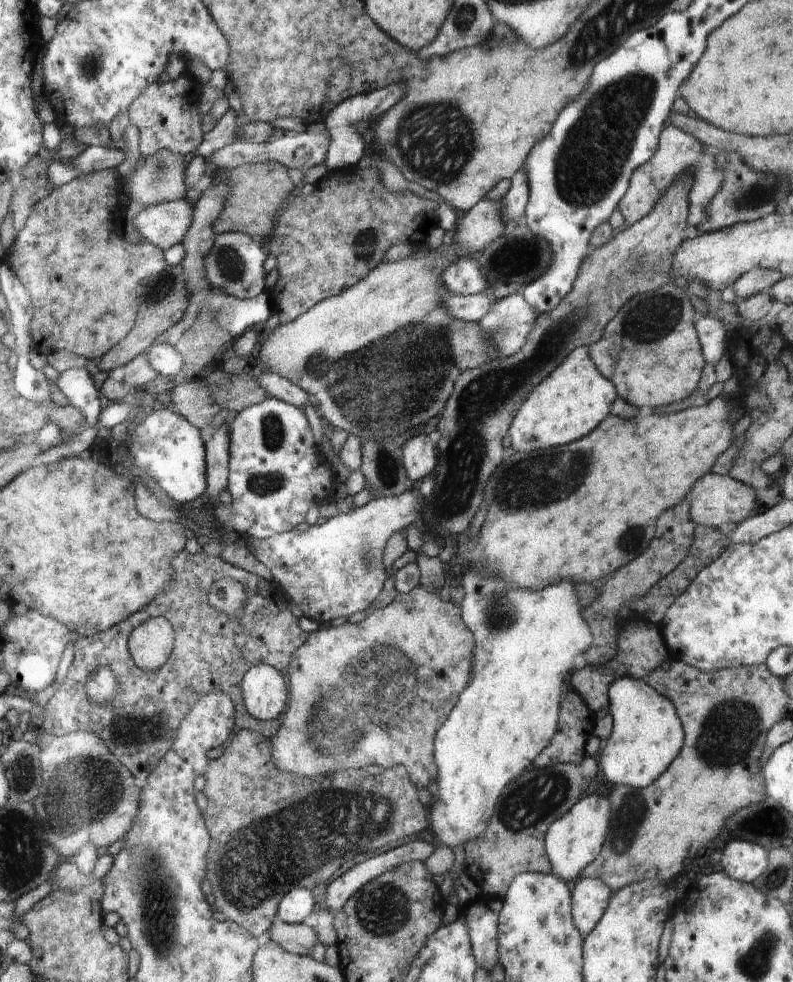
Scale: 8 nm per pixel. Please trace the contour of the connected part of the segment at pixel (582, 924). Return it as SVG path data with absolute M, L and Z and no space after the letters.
M580 878L572 892L573 922L582 935L588 936L612 898L610 888L602 879Z

